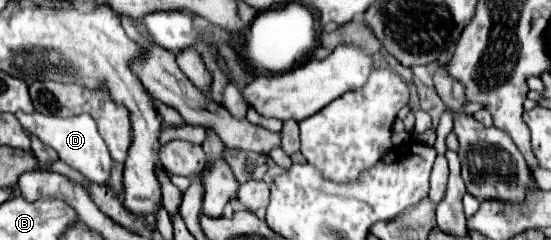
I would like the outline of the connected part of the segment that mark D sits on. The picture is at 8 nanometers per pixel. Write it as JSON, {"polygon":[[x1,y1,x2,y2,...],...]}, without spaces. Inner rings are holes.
{"polygon":[[38,111,26,115,26,113,16,113,18,121,22,123,24,129,28,129,32,135,40,137,42,143,50,145,58,157,68,163,72,169,80,171,84,177,92,179,94,183,108,183,110,173,112,173,112,157,110,151,94,123,94,119,88,113,74,115,74,117,56,117,56,115,42,115]]}

